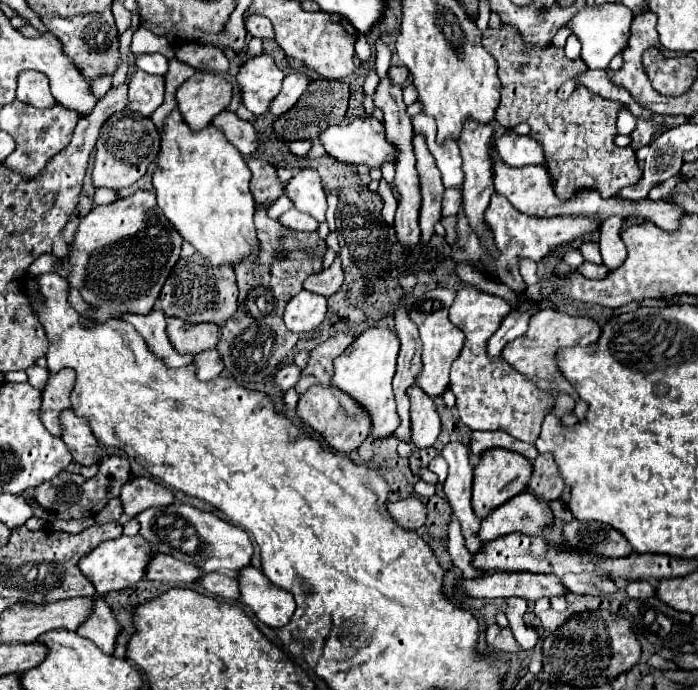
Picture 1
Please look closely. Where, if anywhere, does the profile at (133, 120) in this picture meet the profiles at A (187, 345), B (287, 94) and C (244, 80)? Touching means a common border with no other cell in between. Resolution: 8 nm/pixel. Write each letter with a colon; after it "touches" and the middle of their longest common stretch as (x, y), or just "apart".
A: apart
B: apart
C: apart

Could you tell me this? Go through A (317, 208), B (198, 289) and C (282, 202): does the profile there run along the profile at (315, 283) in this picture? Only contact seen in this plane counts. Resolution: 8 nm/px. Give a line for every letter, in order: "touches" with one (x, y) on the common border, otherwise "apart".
A: apart
B: apart
C: apart

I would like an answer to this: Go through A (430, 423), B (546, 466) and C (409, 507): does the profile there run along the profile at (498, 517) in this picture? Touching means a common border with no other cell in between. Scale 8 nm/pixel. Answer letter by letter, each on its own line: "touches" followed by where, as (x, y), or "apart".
A: apart
B: touches (536, 496)
C: apart

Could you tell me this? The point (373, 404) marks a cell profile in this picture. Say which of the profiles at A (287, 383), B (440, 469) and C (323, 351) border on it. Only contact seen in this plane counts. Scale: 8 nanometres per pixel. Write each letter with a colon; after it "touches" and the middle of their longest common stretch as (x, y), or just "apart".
A: apart
B: apart
C: touches (336, 358)

